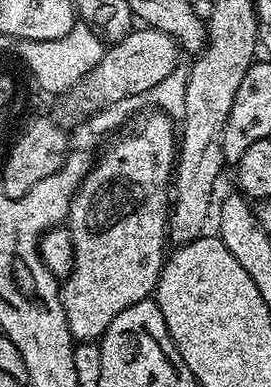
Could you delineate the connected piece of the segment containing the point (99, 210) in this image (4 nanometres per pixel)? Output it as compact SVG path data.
M165 113L150 114L131 134L123 136L119 142L114 142L102 155L97 155L96 161L91 165L86 178L78 186L74 199L70 202L68 225L70 227L70 243L74 245L74 265L70 268L70 274L61 283L62 303L64 304L64 316L68 316L68 328L72 336L78 342L93 342L101 339L102 333L124 312L124 308L132 308L140 300L151 297L158 289L158 278L162 275L162 263L168 247L168 203L172 198L172 175L176 165L176 126Z

